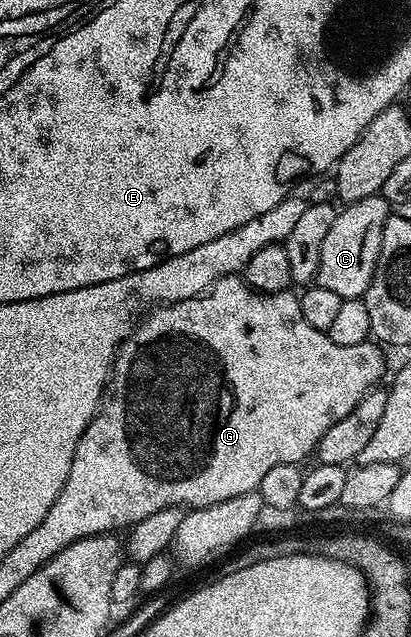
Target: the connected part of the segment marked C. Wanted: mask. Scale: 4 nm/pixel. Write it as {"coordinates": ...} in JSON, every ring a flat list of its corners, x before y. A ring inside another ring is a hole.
{"coordinates":[[382,193,365,196,365,200,346,203,336,213,333,225,321,244,321,264,318,285,337,292,344,298,362,298,367,293,377,268,377,256,381,252,381,236,385,232,385,220,393,209,392,203,384,200]]}

